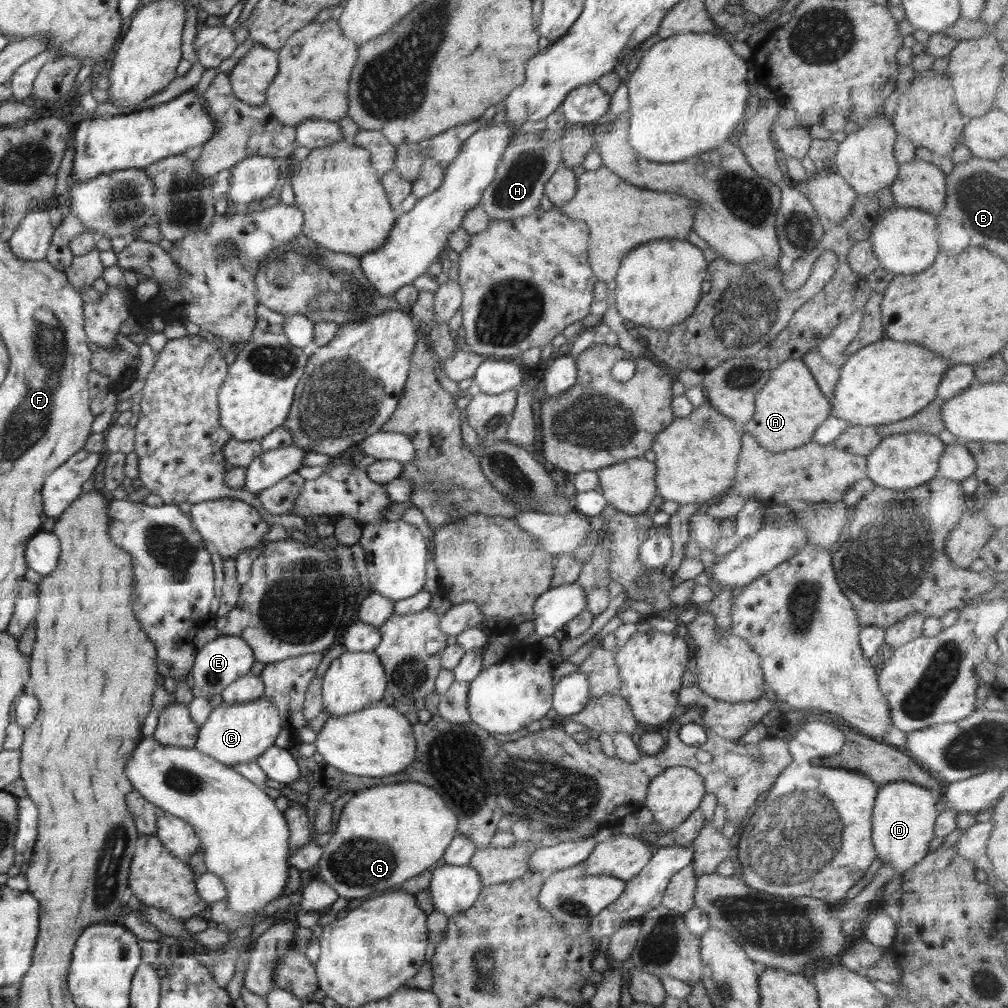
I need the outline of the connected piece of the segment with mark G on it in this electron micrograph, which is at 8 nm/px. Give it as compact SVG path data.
M420 782L388 784L360 790L351 799L339 816L336 832L323 840L324 850L318 861L322 881L330 885L338 894L353 903L374 899L386 892L396 890L408 879L435 868L446 852L452 838L457 836L458 818L442 798Z

